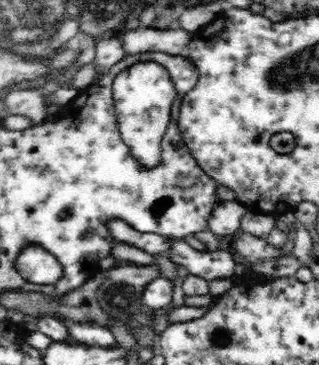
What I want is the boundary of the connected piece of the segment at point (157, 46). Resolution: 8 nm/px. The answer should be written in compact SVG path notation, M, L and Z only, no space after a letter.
M139 25L125 34L122 44L128 54L165 52L189 59L189 38L190 33L183 28L157 30Z

